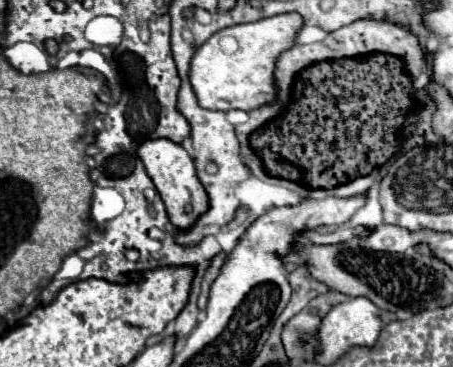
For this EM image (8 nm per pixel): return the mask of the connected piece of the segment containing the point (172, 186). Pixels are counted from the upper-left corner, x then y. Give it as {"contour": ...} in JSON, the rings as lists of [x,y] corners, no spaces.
{"contour":[[[146,139],[138,147],[138,157],[142,159],[150,179],[154,181],[154,185],[166,205],[166,211],[168,211],[172,225],[176,225],[180,229],[194,225],[198,215],[208,209],[208,195],[196,177],[194,161],[186,153],[186,149],[180,143],[174,143],[170,139]]]}

